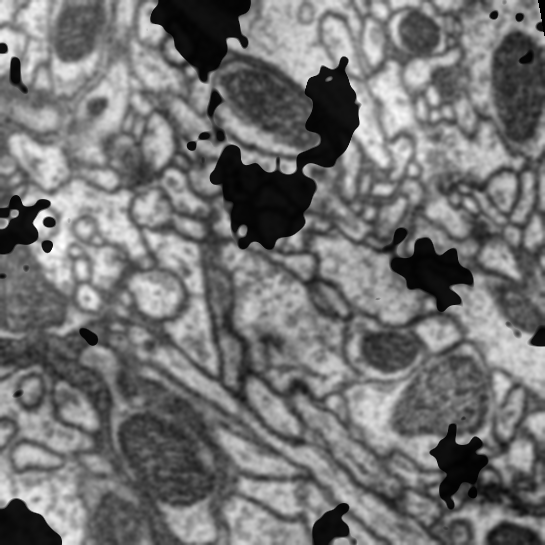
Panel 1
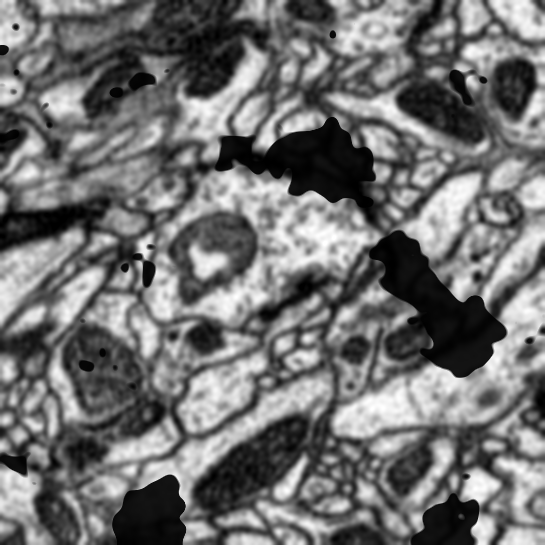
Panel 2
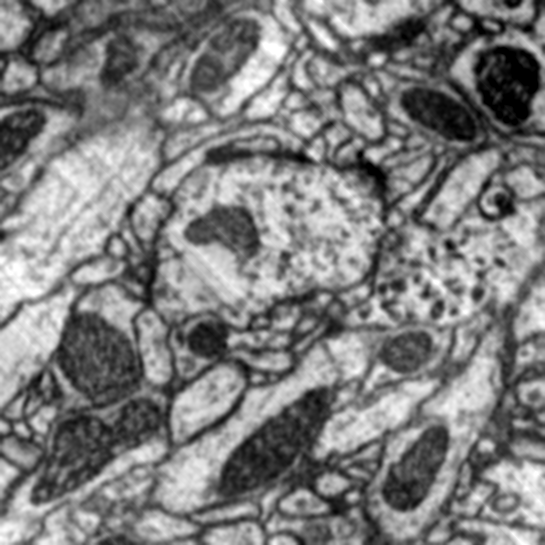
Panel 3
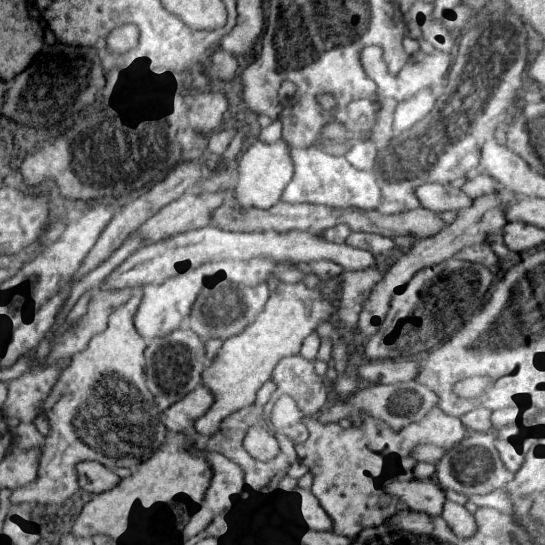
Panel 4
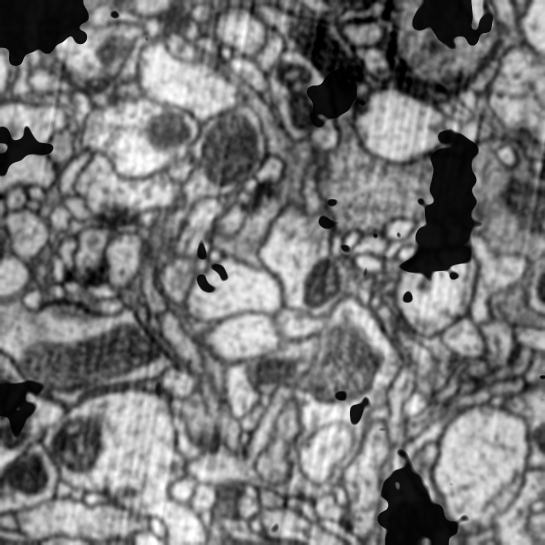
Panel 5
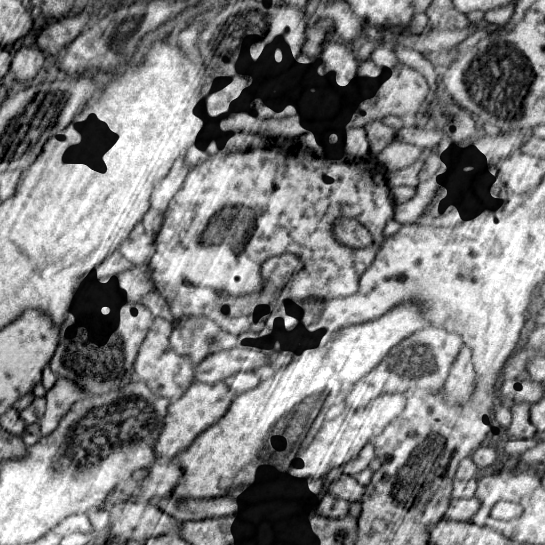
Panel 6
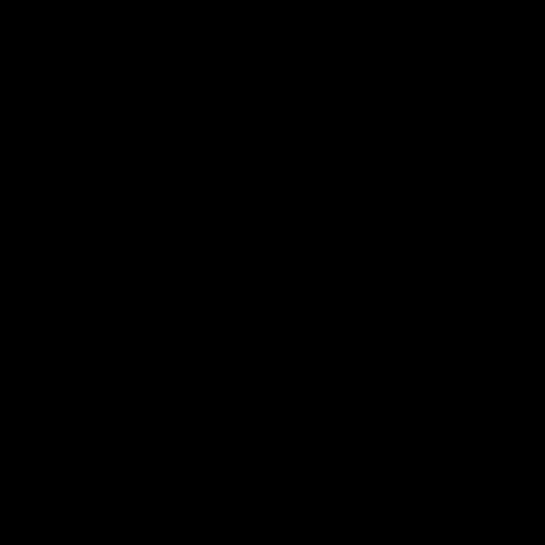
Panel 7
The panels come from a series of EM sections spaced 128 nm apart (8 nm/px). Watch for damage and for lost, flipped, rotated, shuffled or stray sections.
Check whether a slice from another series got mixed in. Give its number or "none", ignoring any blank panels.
5

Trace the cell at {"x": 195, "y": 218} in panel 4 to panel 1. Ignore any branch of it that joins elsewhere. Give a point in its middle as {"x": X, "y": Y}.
{"x": 276, "y": 413}

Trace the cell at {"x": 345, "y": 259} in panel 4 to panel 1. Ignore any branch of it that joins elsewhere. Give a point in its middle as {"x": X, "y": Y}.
{"x": 363, "y": 464}

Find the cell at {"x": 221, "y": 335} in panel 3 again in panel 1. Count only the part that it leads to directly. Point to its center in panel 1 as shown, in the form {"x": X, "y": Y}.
{"x": 376, "y": 352}

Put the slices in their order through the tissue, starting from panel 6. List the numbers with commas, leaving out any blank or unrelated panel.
6, 3, 2, 1, 4

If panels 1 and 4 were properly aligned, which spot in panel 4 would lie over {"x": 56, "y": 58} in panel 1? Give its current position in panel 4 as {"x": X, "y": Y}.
{"x": 530, "y": 109}

